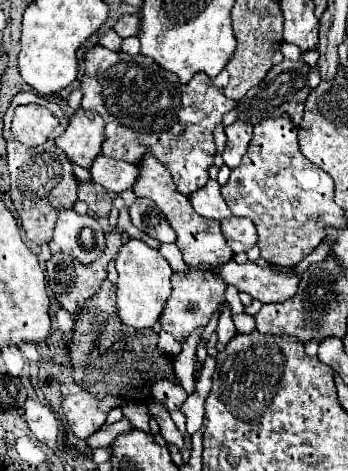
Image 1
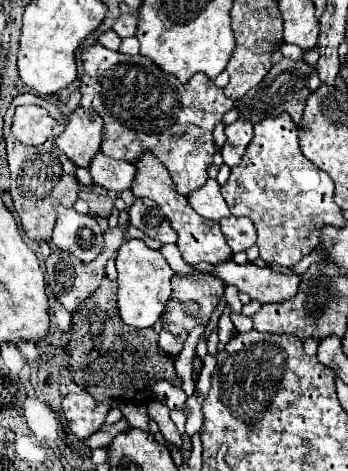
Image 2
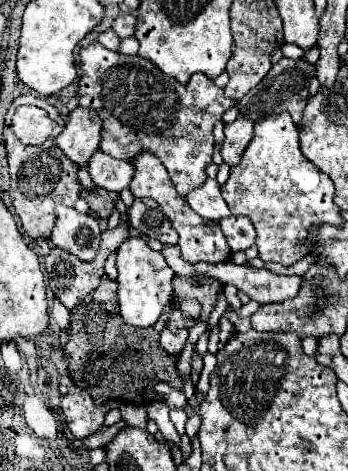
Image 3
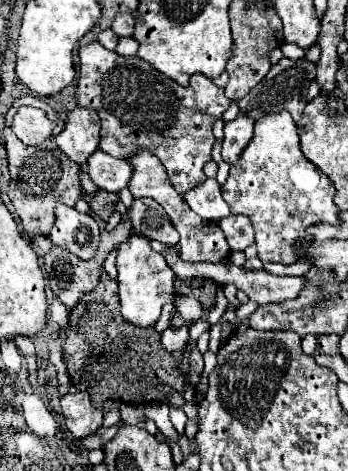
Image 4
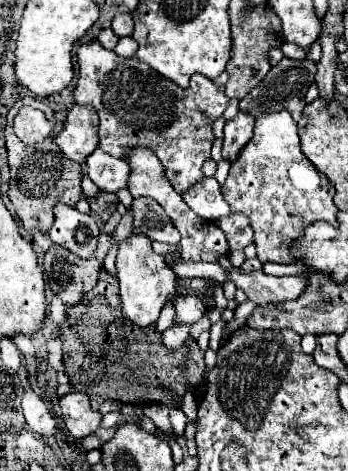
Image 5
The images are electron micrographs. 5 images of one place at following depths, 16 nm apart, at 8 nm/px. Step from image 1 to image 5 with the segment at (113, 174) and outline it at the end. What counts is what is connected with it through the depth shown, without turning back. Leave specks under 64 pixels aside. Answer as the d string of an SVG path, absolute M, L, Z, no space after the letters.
M96 148L96 152L88 156L86 172L100 190L118 192L120 188L128 186L128 176L130 176L128 164L124 164L124 160L120 158L108 156L100 148Z

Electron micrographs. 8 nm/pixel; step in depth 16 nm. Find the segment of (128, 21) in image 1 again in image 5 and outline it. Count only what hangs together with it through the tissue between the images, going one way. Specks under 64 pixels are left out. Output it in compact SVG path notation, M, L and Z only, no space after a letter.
M130 12L118 14L118 16L112 20L112 30L114 30L118 36L130 36L130 34L132 34L132 14L130 14Z

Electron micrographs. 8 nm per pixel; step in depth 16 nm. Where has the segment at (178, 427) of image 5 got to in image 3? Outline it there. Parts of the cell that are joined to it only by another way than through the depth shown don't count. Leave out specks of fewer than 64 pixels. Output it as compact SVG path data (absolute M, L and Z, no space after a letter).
M171 409L170 410L170 418L173 423L175 423L175 427L178 430L180 435L185 433L185 424L187 422L187 415L184 410L181 409Z

